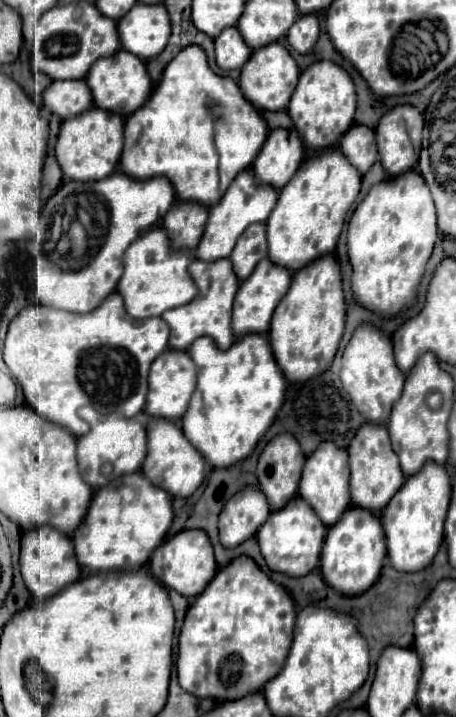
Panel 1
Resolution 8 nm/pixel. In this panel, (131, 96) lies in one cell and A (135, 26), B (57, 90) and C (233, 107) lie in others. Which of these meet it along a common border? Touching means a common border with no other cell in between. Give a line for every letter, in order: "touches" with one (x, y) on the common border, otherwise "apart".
A: touches (132, 53)
B: touches (90, 91)
C: touches (143, 104)

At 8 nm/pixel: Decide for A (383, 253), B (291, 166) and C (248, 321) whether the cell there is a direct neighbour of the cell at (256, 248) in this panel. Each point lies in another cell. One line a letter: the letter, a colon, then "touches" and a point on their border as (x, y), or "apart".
A: apart
B: apart
C: touches (253, 268)

